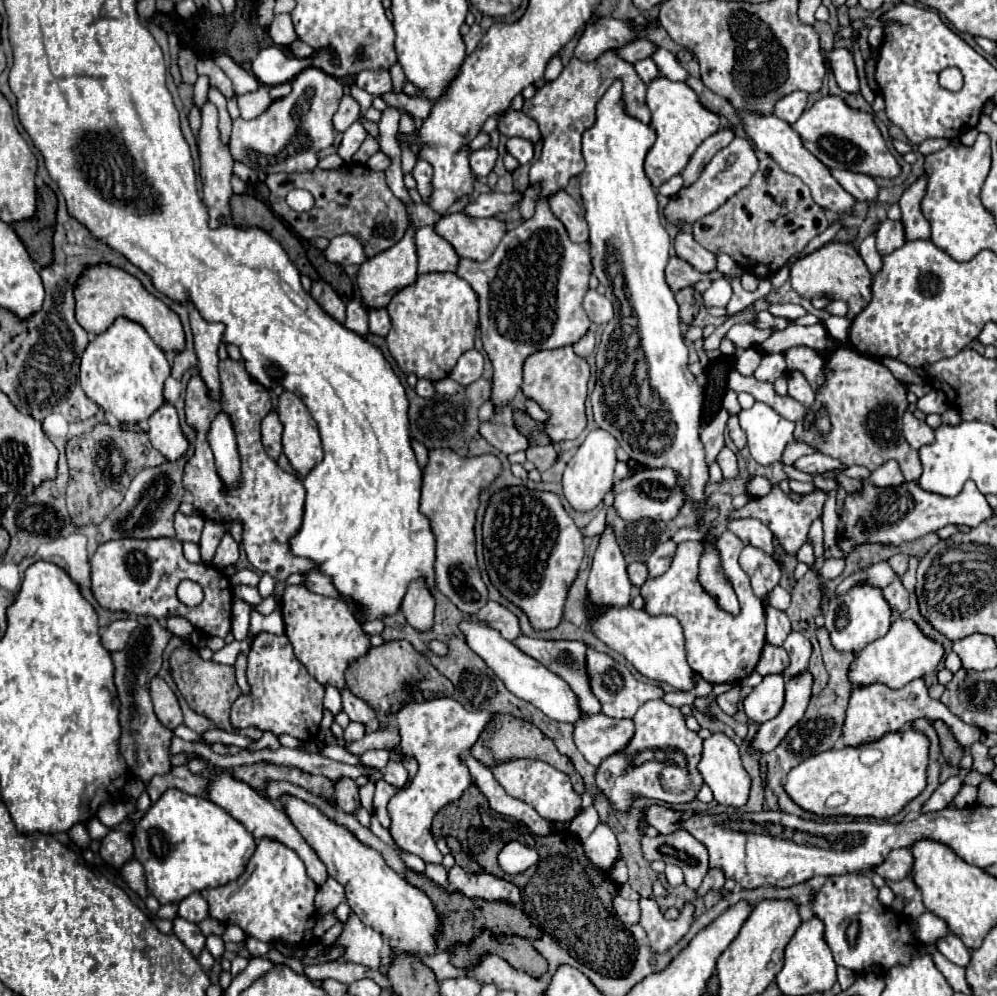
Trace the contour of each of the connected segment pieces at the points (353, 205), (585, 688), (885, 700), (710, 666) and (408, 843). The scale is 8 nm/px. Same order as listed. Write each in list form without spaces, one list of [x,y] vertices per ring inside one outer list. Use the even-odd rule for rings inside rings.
[[[345,163],[335,171],[305,171],[303,175],[267,175],[265,179],[269,187],[269,203],[275,215],[295,229],[295,233],[303,239],[327,237],[333,239],[337,235],[353,235],[361,239],[367,257],[375,257],[377,253],[399,243],[407,231],[407,207],[401,199],[393,195],[389,185],[385,183],[385,173],[375,173],[359,163]],[[291,189],[307,189],[315,197],[315,205],[307,213],[297,213],[285,203],[285,195]]]
[[[517,637],[515,645],[527,653],[529,657],[533,657],[535,661],[543,663],[549,671],[555,671],[555,675],[559,675],[575,693],[575,697],[579,699],[579,709],[585,715],[597,715],[601,713],[601,703],[595,699],[593,691],[591,691],[591,681],[587,675],[587,645],[581,641],[545,641],[545,639],[531,639],[531,637]]]
[[[913,679],[903,689],[897,689],[897,691],[889,689],[883,683],[873,683],[873,685],[867,685],[867,687],[853,687],[851,699],[849,699],[849,707],[847,707],[847,719],[845,719],[845,725],[843,725],[843,739],[845,739],[845,745],[853,745],[855,747],[855,745],[879,739],[887,731],[899,731],[907,723],[913,723],[919,717],[927,717],[927,719],[933,719],[933,721],[935,719],[945,721],[951,727],[955,739],[965,749],[971,747],[981,737],[981,731],[977,727],[971,727],[971,725],[963,723],[941,701],[931,699],[929,697],[929,689],[927,689],[923,679]]]
[[[731,531],[719,535],[717,541],[723,571],[731,579],[737,597],[741,599],[741,615],[733,617],[721,611],[715,599],[701,589],[697,581],[699,571],[699,555],[703,551],[703,543],[699,541],[685,541],[679,543],[667,573],[657,579],[647,579],[641,585],[641,597],[645,601],[645,611],[649,615],[673,615],[679,619],[683,633],[685,633],[685,647],[687,647],[687,661],[689,665],[709,683],[739,683],[755,671],[759,661],[761,649],[765,645],[765,609],[763,603],[755,597],[747,573],[739,567],[739,553],[745,547],[739,537]]]
[[[449,697],[411,703],[395,715],[401,733],[401,749],[405,753],[411,753],[419,763],[415,783],[395,794],[387,805],[393,823],[389,827],[389,833],[401,851],[413,853],[425,863],[441,863],[443,855],[437,849],[435,839],[431,837],[431,821],[441,807],[451,801],[457,801],[463,791],[473,785],[471,773],[463,763],[463,757],[479,739],[491,717],[493,713],[489,711],[467,711],[455,699]],[[427,781],[431,781],[429,789]]]

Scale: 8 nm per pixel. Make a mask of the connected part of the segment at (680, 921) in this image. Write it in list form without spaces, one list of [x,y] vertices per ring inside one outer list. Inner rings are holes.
[[[685,903],[679,917],[673,921],[661,921],[661,923],[659,921],[639,921],[641,927],[647,931],[651,949],[657,953],[663,953],[671,945],[675,945],[689,931],[693,923],[693,913],[695,913],[695,905]]]

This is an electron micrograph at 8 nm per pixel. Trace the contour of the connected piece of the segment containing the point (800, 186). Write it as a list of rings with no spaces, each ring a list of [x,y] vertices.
[[[771,157],[759,161],[751,183],[733,195],[723,207],[693,223],[695,241],[711,253],[725,253],[735,263],[759,279],[769,279],[791,257],[827,229],[823,209],[813,201],[809,187],[795,175],[785,173]]]

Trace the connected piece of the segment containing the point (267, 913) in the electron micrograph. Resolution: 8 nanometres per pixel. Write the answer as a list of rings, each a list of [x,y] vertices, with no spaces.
[[[257,839],[257,851],[251,857],[245,873],[237,881],[201,891],[201,895],[209,903],[209,915],[217,921],[239,925],[249,937],[255,937],[259,941],[285,941],[287,945],[295,947],[305,947],[307,943],[311,945],[315,941],[315,893],[317,885],[307,877],[305,865],[295,855],[295,851],[271,839]]]

